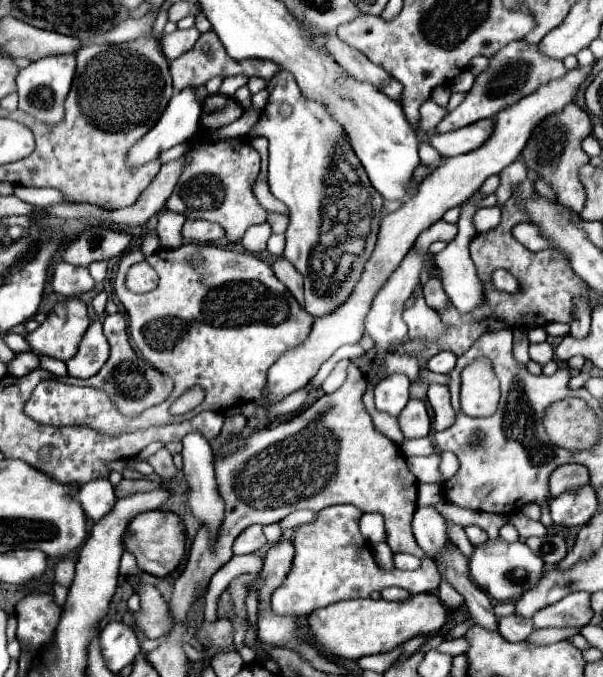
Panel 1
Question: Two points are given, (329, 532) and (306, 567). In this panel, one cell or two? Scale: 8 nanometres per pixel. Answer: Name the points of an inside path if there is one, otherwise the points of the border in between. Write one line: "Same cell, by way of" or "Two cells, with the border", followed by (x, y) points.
Same cell, by way of (322, 549)

